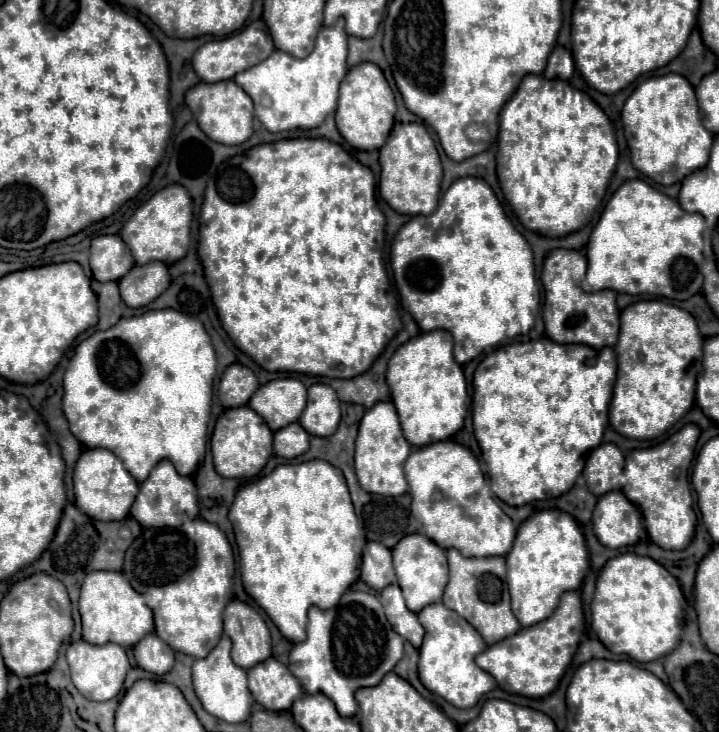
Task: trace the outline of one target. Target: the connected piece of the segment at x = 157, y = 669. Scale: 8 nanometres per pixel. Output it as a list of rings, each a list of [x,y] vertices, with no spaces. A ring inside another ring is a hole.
[[[148,634],[136,644],[134,658],[142,670],[158,676],[170,672],[174,666],[174,650],[164,644],[164,640],[160,640],[156,634]]]

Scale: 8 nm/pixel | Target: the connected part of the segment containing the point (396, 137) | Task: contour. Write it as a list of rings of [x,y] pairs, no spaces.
[[[394,124],[386,144],[380,148],[380,196],[400,214],[424,214],[436,210],[440,200],[442,164],[434,140],[422,124]]]

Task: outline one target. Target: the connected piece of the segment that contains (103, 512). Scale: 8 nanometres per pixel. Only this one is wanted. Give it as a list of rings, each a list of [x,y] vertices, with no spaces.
[[[94,448],[84,450],[78,458],[73,473],[73,489],[76,508],[80,508],[80,512],[86,516],[94,520],[124,520],[128,516],[132,500],[136,498],[138,482],[130,476],[114,452],[106,448]]]

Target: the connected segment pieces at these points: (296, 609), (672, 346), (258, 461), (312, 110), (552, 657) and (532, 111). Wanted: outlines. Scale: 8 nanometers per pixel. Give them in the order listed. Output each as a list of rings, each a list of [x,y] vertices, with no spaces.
[[[326,460],[282,464],[270,474],[242,486],[235,495],[228,518],[236,534],[244,590],[290,642],[304,640],[310,606],[318,606],[320,610],[334,608],[340,596],[360,576],[360,552],[366,544],[362,520],[352,506],[344,474]]]
[[[662,300],[630,304],[620,316],[616,356],[618,378],[610,404],[610,424],[618,434],[634,440],[656,438],[692,408],[696,376],[702,368],[702,336],[692,314]]]
[[[248,406],[226,410],[216,426],[210,440],[210,450],[214,458],[214,468],[224,478],[254,478],[266,466],[272,454],[272,430],[264,424],[264,420],[252,412]]]
[[[338,20],[334,26],[324,26],[318,32],[316,46],[310,56],[298,60],[282,50],[274,50],[264,62],[240,72],[234,76],[236,84],[252,94],[254,114],[268,132],[286,132],[286,130],[310,130],[324,122],[328,114],[336,110],[338,86],[348,72],[348,36],[344,32],[344,20]]]
[[[566,592],[560,598],[556,612],[548,620],[522,628],[514,636],[508,636],[498,644],[488,646],[480,656],[476,656],[476,664],[480,668],[484,668],[484,672],[492,674],[502,690],[506,690],[510,694],[520,694],[526,698],[544,698],[544,696],[552,694],[554,688],[558,686],[566,666],[570,664],[570,660],[576,654],[584,628],[580,594]]]
[[[526,76],[500,114],[496,174],[524,228],[562,238],[580,230],[606,194],[618,162],[614,130],[602,108],[564,80]]]

